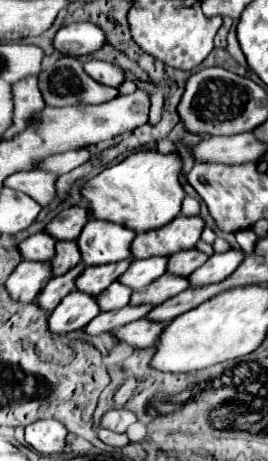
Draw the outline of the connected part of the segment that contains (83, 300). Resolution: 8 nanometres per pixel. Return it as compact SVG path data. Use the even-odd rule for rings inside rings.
M70 292L50 314L48 324L54 334L68 334L72 330L84 328L100 312L96 298L86 296L86 292Z

